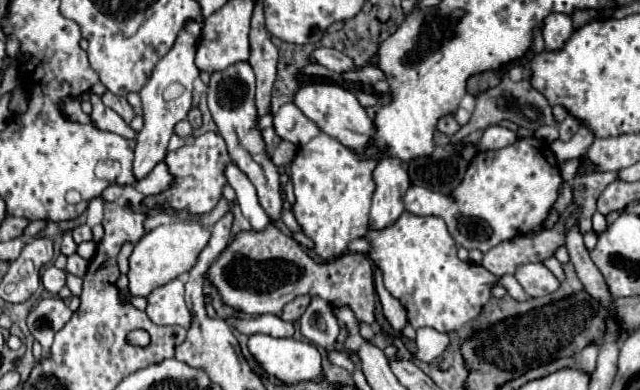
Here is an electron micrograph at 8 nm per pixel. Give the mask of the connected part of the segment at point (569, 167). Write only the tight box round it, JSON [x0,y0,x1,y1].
[560,159,579,183]

